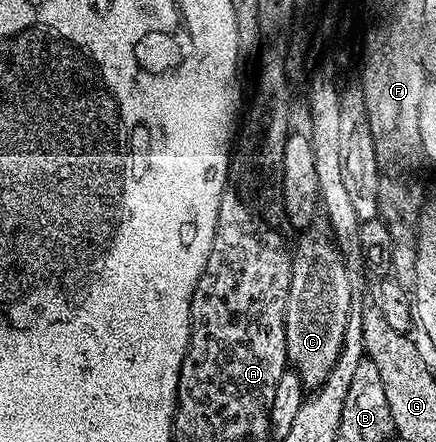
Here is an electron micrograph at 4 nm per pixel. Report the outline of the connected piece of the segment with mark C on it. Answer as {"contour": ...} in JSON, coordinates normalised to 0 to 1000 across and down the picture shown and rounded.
{"contour":[[[718,507],[686,532],[670,570],[670,613],[665,615],[665,661],[656,670],[651,708],[651,785],[661,799],[658,826],[688,853],[690,876],[729,878],[771,830],[780,790],[789,776],[789,753],[798,717],[812,708],[807,692],[807,638],[798,602],[771,557],[771,541],[734,507]]]}

